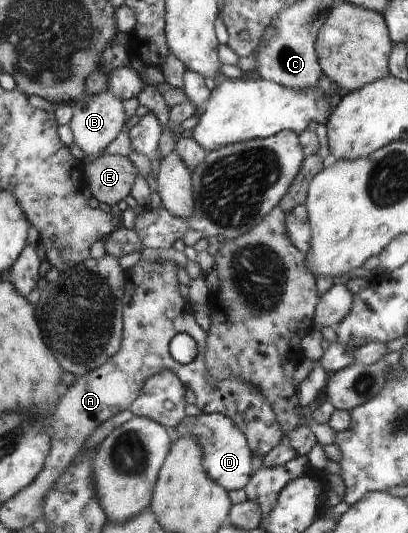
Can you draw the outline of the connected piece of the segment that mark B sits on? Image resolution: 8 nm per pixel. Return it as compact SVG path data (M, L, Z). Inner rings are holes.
M106 90L85 95L73 106L74 112L69 126L74 134L74 143L84 151L85 158L98 155L116 139L116 135L124 127L124 119L126 119L124 111L122 111L123 102L120 103L120 97L116 97L114 93Z

